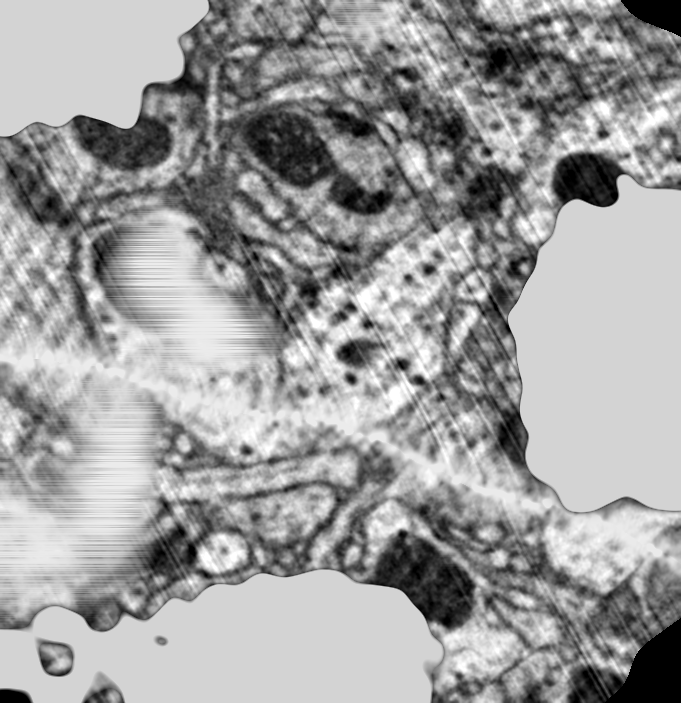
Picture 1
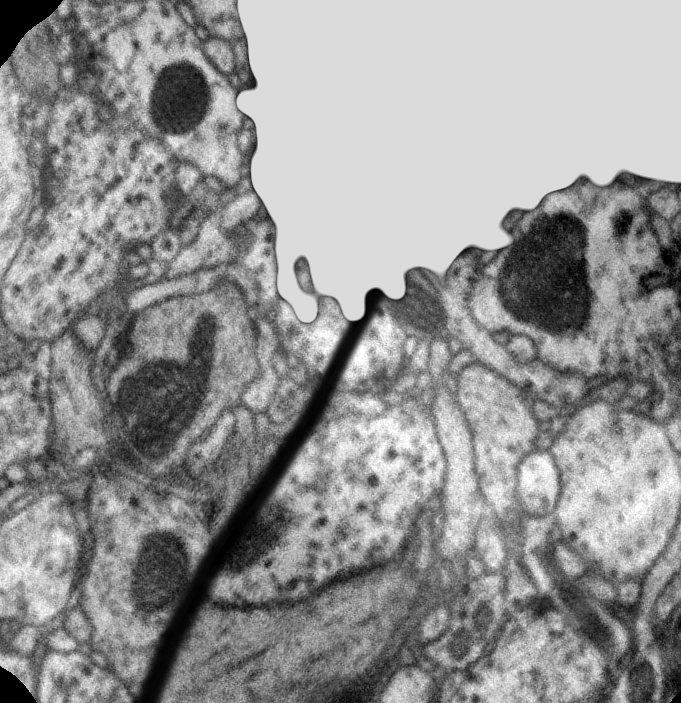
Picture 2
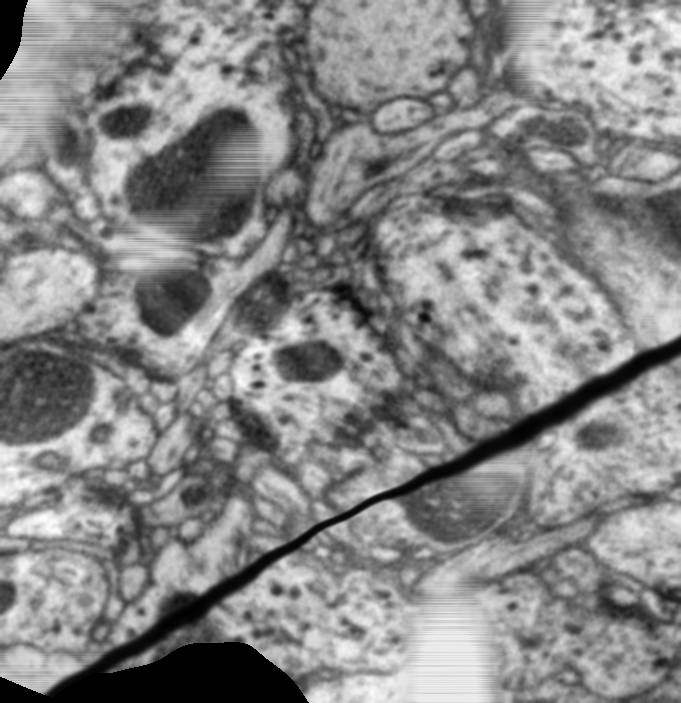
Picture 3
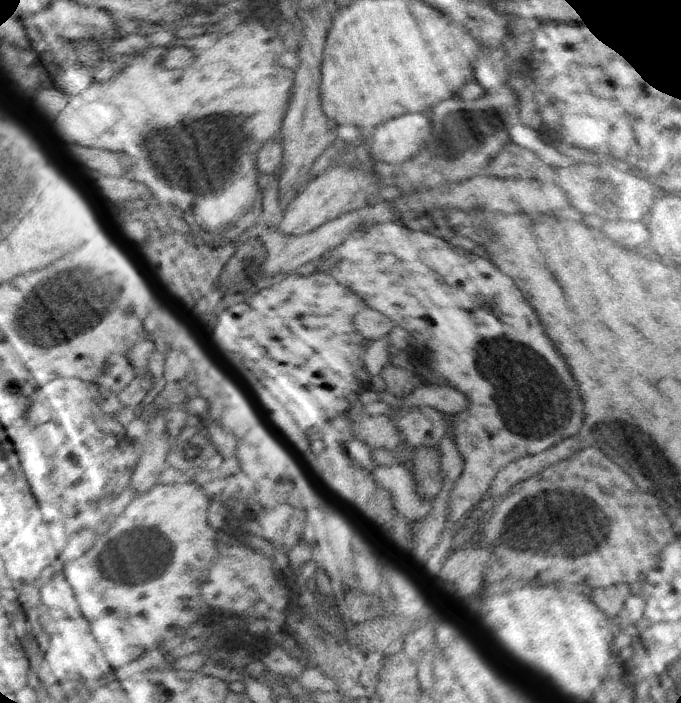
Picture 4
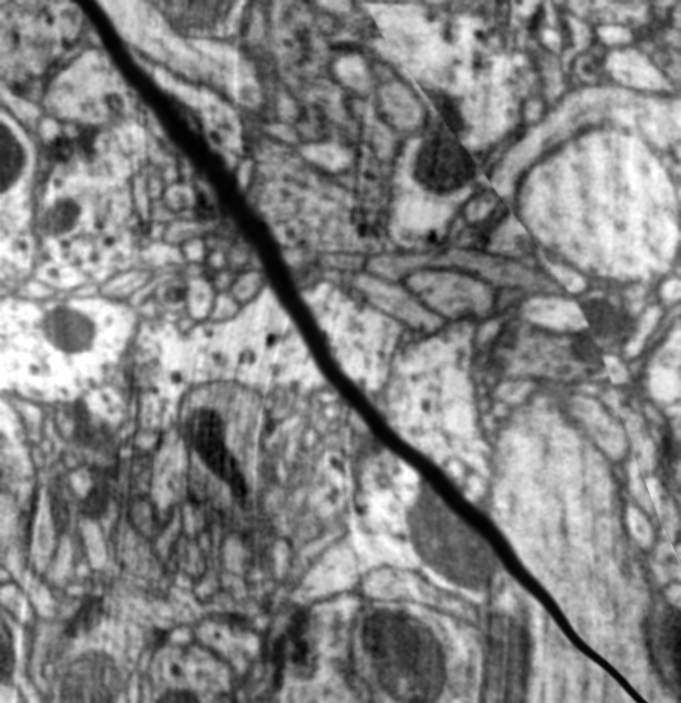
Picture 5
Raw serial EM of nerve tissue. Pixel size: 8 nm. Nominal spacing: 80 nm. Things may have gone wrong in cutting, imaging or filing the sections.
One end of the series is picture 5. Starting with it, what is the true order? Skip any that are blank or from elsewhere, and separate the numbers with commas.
5, 4, 1, 2, 3

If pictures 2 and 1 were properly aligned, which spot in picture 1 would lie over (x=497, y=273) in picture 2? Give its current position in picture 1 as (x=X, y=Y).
(x=418, y=534)

